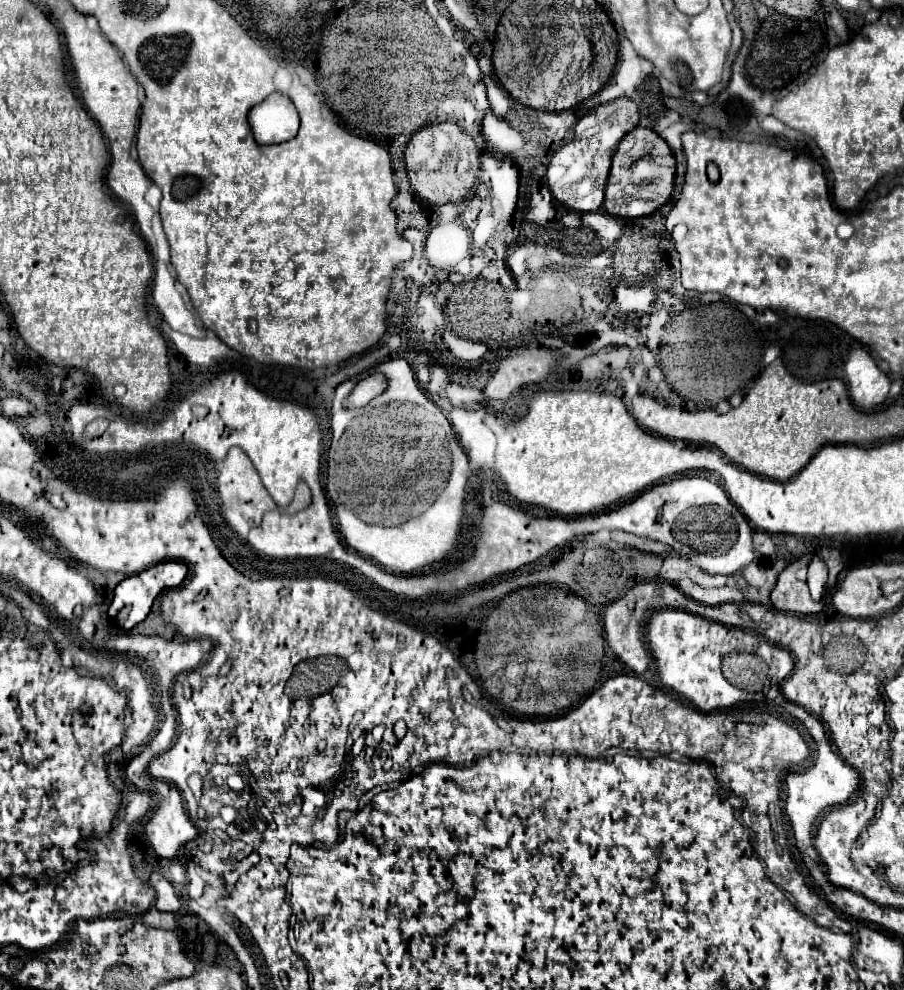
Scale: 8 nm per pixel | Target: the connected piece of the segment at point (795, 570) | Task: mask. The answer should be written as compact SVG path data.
M802 555L798 561L790 563L778 577L778 585L772 591L772 605L778 611L816 615L824 611L824 603L816 603L808 591L808 563L812 555Z

